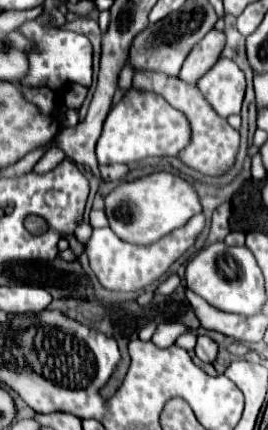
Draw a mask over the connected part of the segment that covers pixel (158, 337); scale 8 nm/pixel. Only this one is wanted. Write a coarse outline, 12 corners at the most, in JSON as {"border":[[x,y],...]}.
{"border":[[163,321],[151,341],[171,347],[189,328],[177,321]]}

